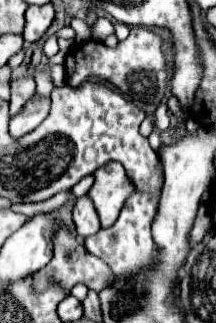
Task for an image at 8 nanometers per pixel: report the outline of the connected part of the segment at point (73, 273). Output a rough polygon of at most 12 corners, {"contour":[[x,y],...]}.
{"contour":[[66,229],[54,239],[54,257],[34,279],[70,291],[76,283],[100,291],[114,275],[100,257]]}

